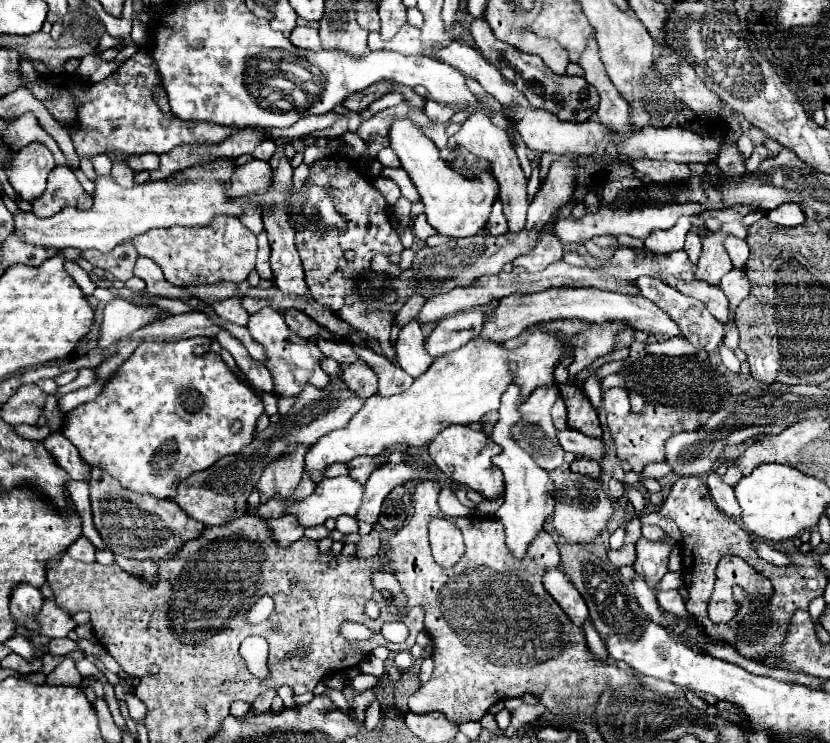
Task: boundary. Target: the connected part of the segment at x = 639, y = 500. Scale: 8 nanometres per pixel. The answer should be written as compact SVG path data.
M624 482L624 486L626 486L626 496L628 496L628 500L634 504L634 508L636 508L636 514L642 514L642 510L646 508L646 502L644 502L644 496L640 494L640 490L636 490L634 486L628 486L626 482Z

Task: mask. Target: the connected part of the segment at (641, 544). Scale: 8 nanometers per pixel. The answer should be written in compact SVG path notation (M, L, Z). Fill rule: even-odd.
M668 534L660 540L648 540L642 536L636 542L634 570L646 578L646 582L652 590L654 590L656 582L660 582L660 578L668 572L668 556L670 556L672 548L676 548L676 540Z

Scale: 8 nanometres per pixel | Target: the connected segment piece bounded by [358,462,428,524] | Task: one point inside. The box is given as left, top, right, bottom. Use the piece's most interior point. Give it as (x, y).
(382, 482)

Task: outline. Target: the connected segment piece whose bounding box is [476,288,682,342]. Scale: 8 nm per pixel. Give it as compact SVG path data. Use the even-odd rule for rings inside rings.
M548 288L544 292L512 294L502 298L492 314L484 314L484 328L478 332L476 338L506 342L510 338L516 338L532 324L560 318L582 318L596 324L620 322L624 326L630 326L632 330L644 330L648 334L654 334L658 342L664 342L672 336L682 336L680 328L670 320L670 316L642 296L624 296L618 292L606 292L596 288Z

